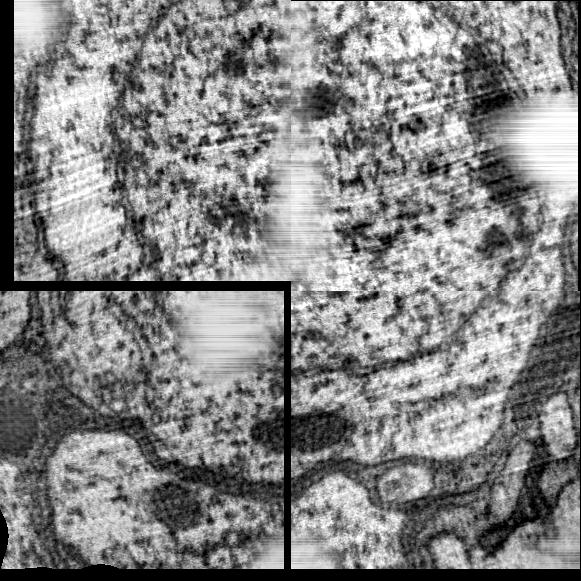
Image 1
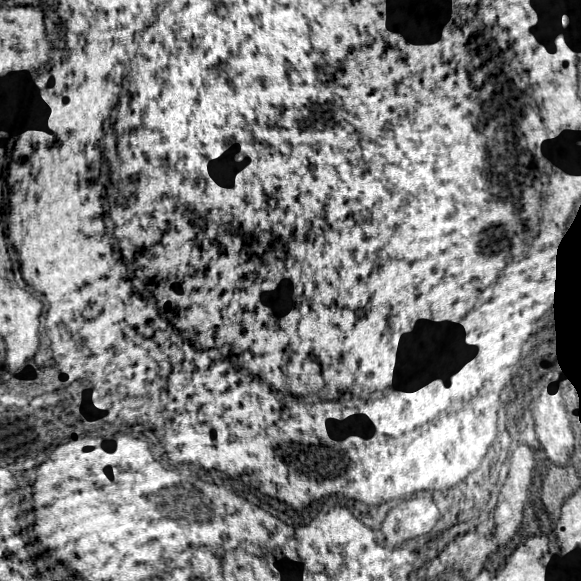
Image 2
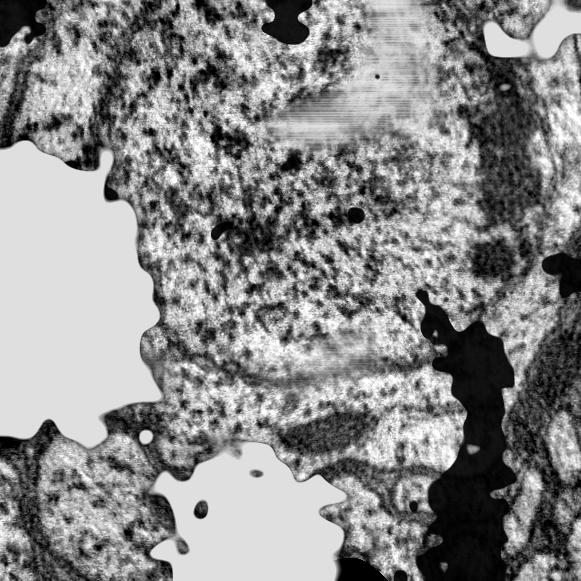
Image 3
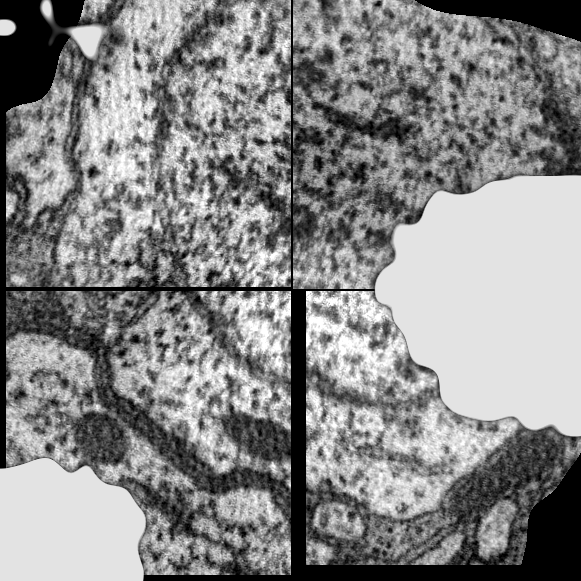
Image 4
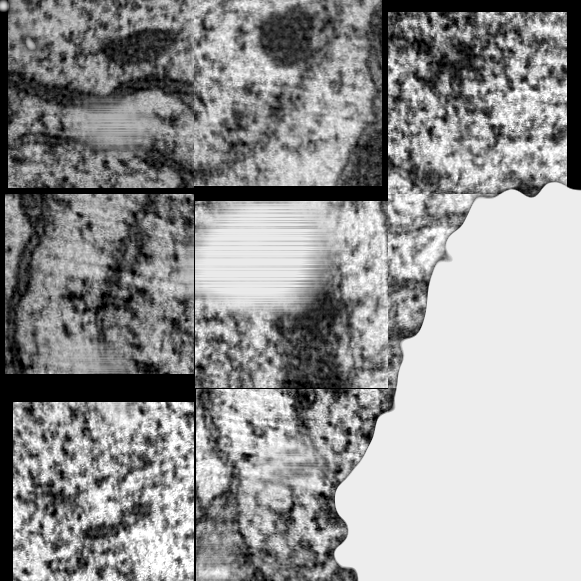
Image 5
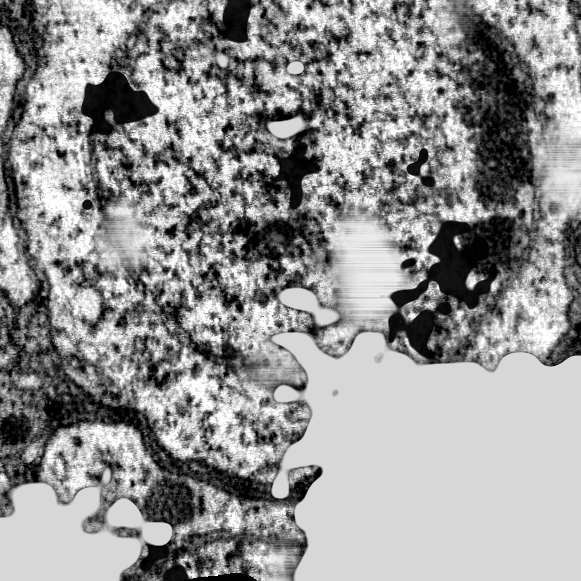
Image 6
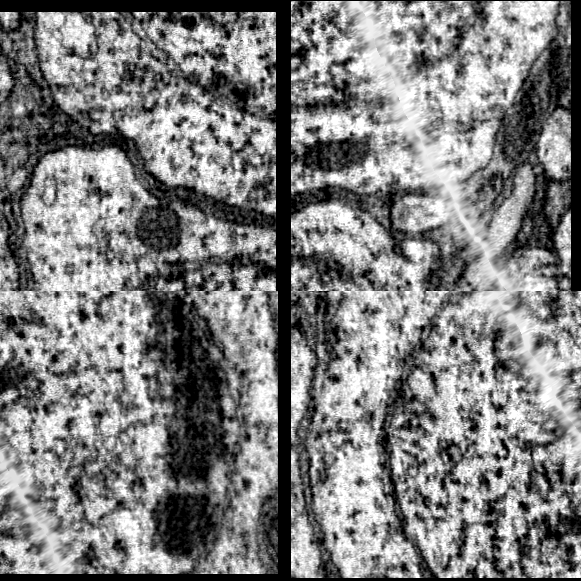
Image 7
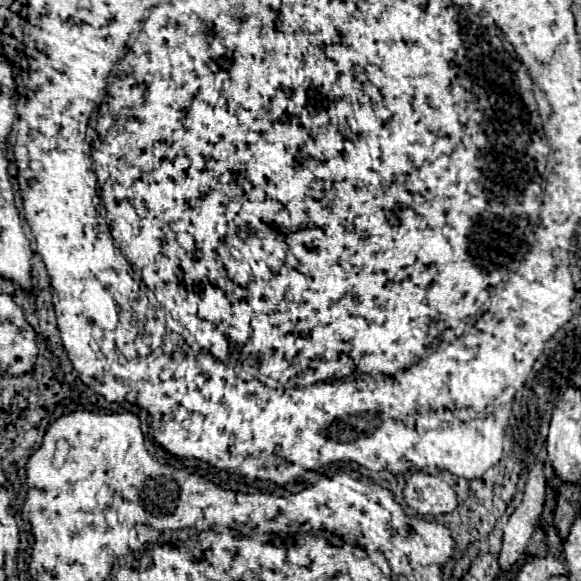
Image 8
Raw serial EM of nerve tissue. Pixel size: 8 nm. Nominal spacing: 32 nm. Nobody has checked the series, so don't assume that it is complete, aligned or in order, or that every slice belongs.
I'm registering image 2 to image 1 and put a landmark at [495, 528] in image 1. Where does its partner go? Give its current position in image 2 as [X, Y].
[499, 547]

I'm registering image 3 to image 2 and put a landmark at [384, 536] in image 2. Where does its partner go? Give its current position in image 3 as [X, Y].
[391, 504]

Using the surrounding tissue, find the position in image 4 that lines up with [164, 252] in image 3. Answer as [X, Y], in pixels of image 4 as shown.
[206, 207]

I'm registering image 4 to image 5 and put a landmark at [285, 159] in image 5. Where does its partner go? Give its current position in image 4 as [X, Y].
[437, 425]

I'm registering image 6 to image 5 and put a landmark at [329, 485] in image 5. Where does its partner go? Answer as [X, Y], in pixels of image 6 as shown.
[134, 286]

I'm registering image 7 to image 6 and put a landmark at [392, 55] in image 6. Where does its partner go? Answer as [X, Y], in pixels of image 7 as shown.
[85, 332]

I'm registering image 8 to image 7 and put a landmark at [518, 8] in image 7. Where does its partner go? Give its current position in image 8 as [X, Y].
[533, 292]

